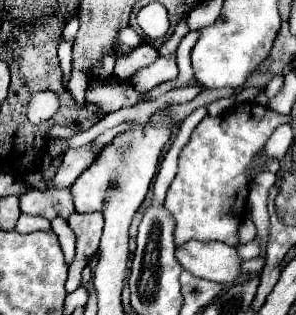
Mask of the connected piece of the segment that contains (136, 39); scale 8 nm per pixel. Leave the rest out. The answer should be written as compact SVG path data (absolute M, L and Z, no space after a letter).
M125 27L125 29L119 29L119 35L117 35L119 43L125 43L125 45L131 45L131 47L137 47L143 43L143 39L131 29L131 27Z

